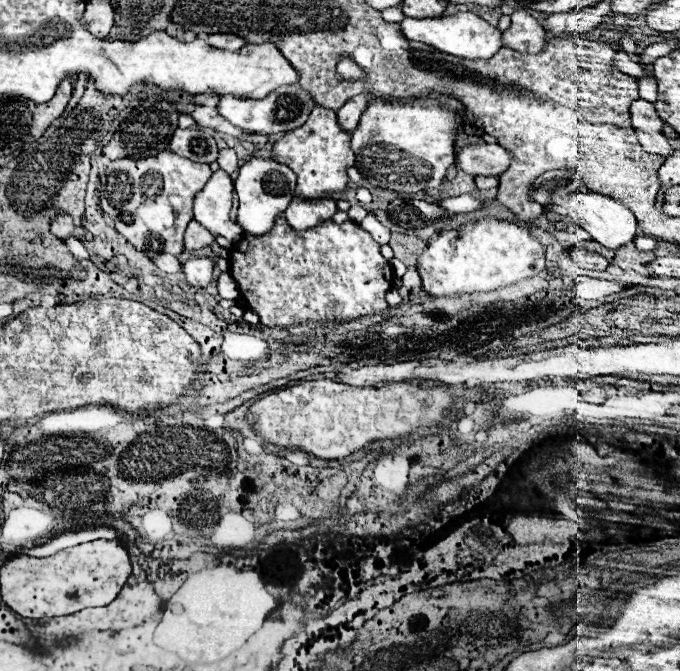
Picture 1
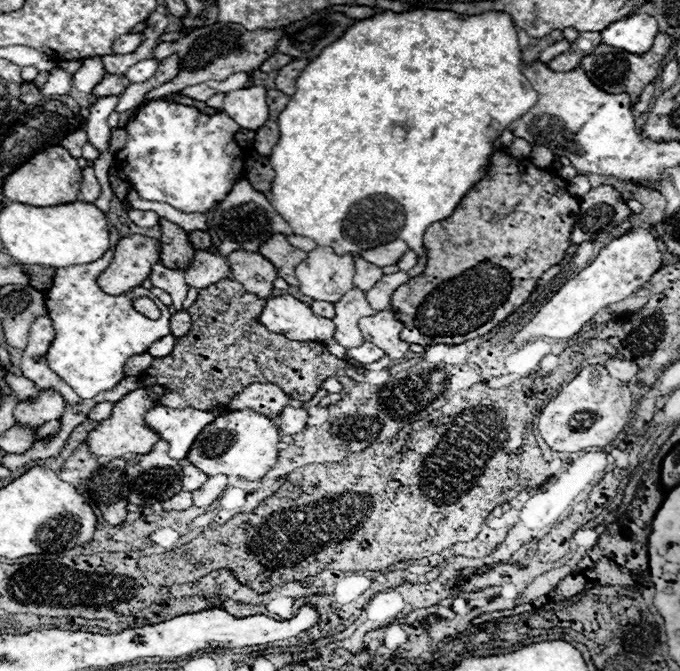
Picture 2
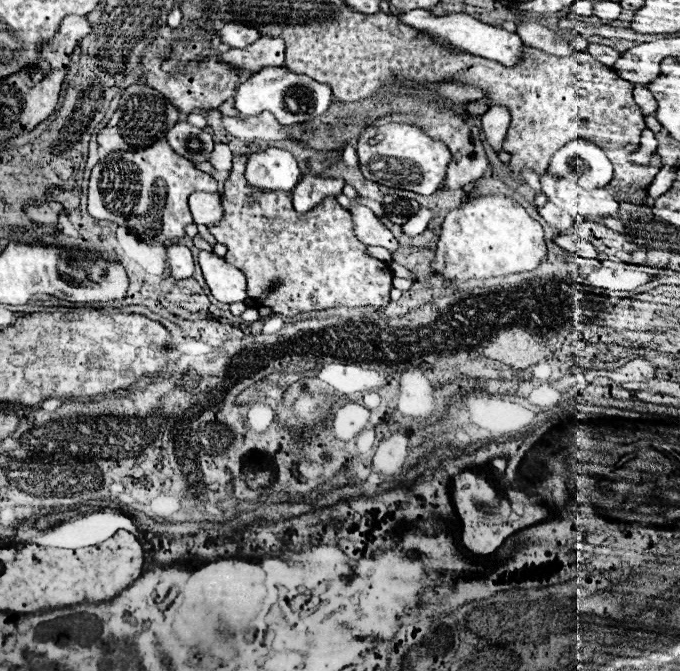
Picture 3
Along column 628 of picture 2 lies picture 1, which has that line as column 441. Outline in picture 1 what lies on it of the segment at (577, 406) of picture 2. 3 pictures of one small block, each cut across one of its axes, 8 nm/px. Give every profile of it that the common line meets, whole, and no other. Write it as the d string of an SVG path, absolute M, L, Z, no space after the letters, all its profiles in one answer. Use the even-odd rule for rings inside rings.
M312 380L300 386L292 386L286 390L280 390L276 394L268 394L266 398L258 400L250 408L250 422L258 436L266 444L282 446L282 448L300 448L312 456L318 456L322 460L338 460L344 456L350 456L352 452L364 448L368 442L378 438L408 438L414 430L422 426L434 426L436 422L444 420L444 412L450 412L454 406L454 400L448 392L434 388L422 388L408 382L394 382L386 384L382 388L358 388L348 384L338 384L334 380Z

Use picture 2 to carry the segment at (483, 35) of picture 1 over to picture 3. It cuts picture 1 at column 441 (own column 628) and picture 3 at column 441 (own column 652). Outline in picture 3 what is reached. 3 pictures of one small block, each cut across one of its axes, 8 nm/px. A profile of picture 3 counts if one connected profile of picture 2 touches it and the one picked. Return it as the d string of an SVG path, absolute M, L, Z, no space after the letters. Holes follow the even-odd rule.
M418 10L418 12L406 12L406 14L400 14L400 20L416 30L424 30L424 32L430 32L434 34L436 40L440 42L446 42L446 44L452 44L456 48L460 48L462 52L468 52L468 54L474 54L474 56L482 56L486 60L494 60L502 66L516 66L522 62L522 48L524 48L524 42L520 40L518 34L514 32L508 32L508 30L502 30L502 28L496 28L496 26L488 26L484 22L478 22L474 20L472 16L466 16L466 14L454 14L454 16L444 16L444 18L436 18L436 16L430 16L428 10Z

